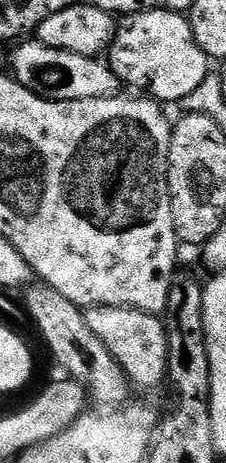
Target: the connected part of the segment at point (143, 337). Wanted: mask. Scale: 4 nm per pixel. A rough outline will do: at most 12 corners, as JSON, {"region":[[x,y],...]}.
{"region":[[129,307],[87,308],[94,337],[129,380],[168,379],[163,318]]}

